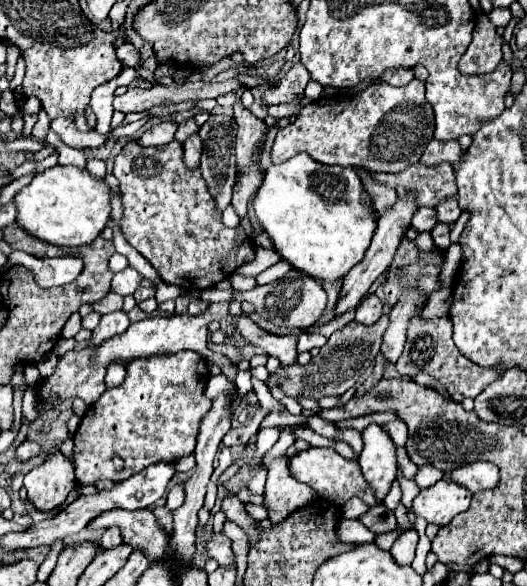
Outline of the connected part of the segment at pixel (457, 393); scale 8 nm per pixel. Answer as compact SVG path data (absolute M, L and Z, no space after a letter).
M416 316L414 320L410 320L406 348L418 348L418 372L430 374L448 390L454 402L462 402L464 398L476 398L490 382L496 380L498 372L494 368L482 368L472 360L466 360L466 356L462 356L458 348L454 348L452 333L453 325L449 316L434 318L430 322Z

